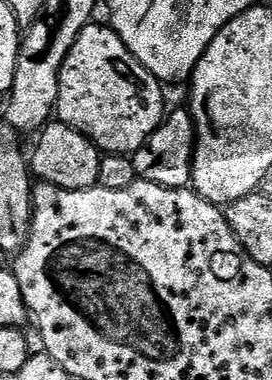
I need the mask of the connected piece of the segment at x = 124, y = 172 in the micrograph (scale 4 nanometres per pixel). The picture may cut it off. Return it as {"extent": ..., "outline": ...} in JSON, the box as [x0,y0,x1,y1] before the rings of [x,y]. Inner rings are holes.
{"extent":[98,108,194,189],"outline":[[[178,108],[163,119],[161,126],[150,135],[146,145],[129,157],[117,154],[105,155],[98,175],[99,187],[104,189],[124,189],[133,184],[136,177],[165,188],[185,188],[190,184],[190,171],[194,161],[194,116],[189,111]]]}

